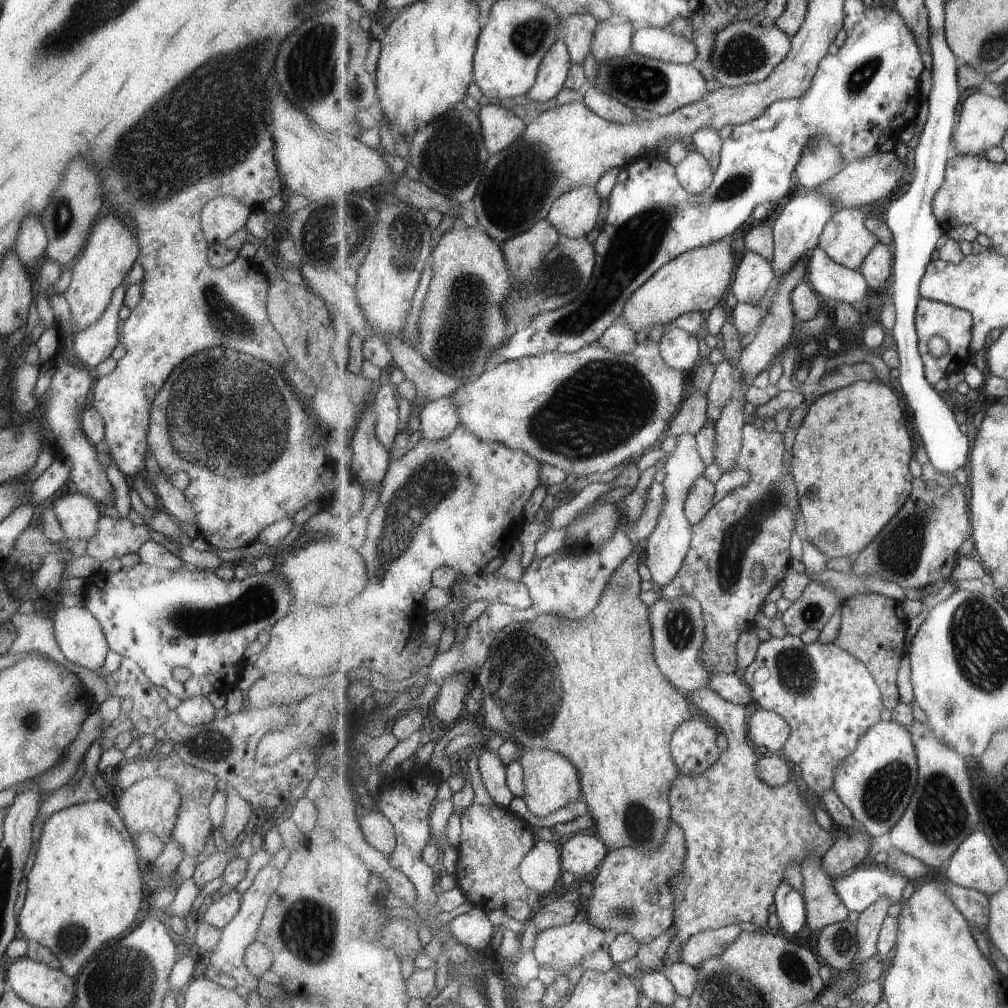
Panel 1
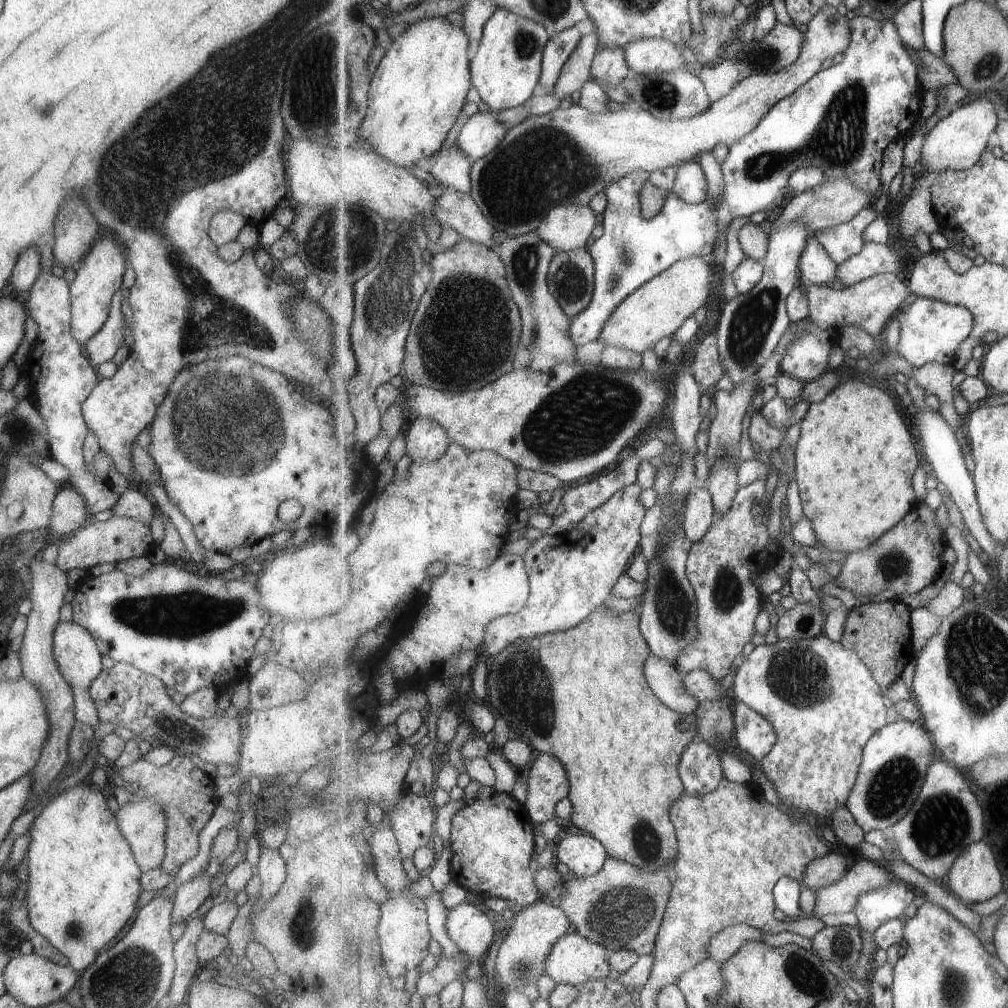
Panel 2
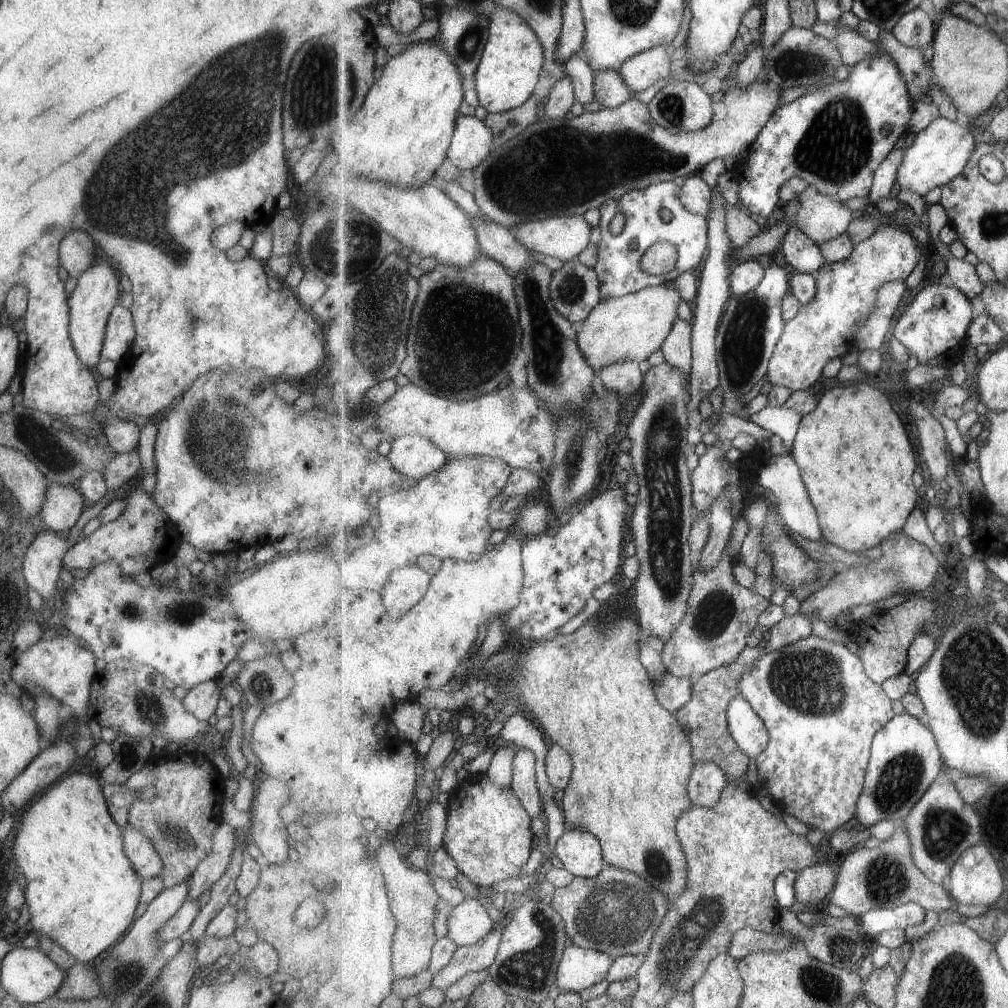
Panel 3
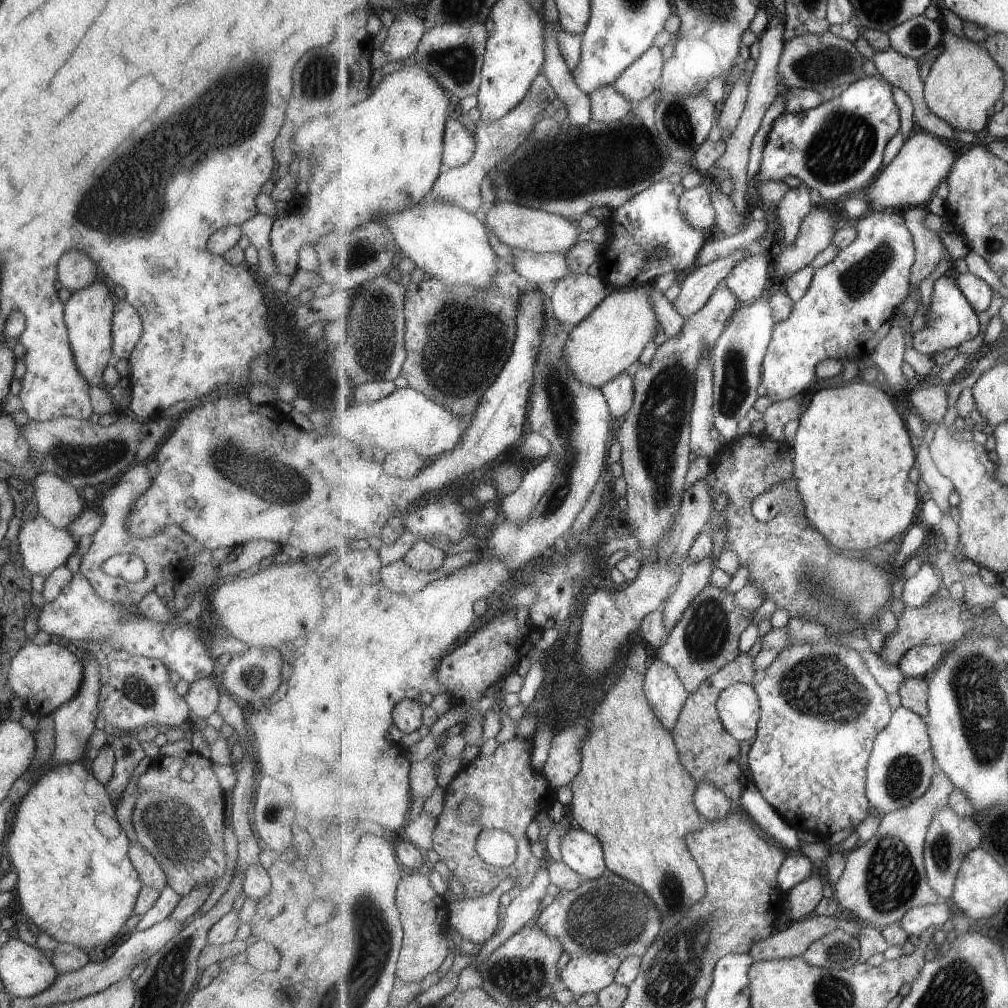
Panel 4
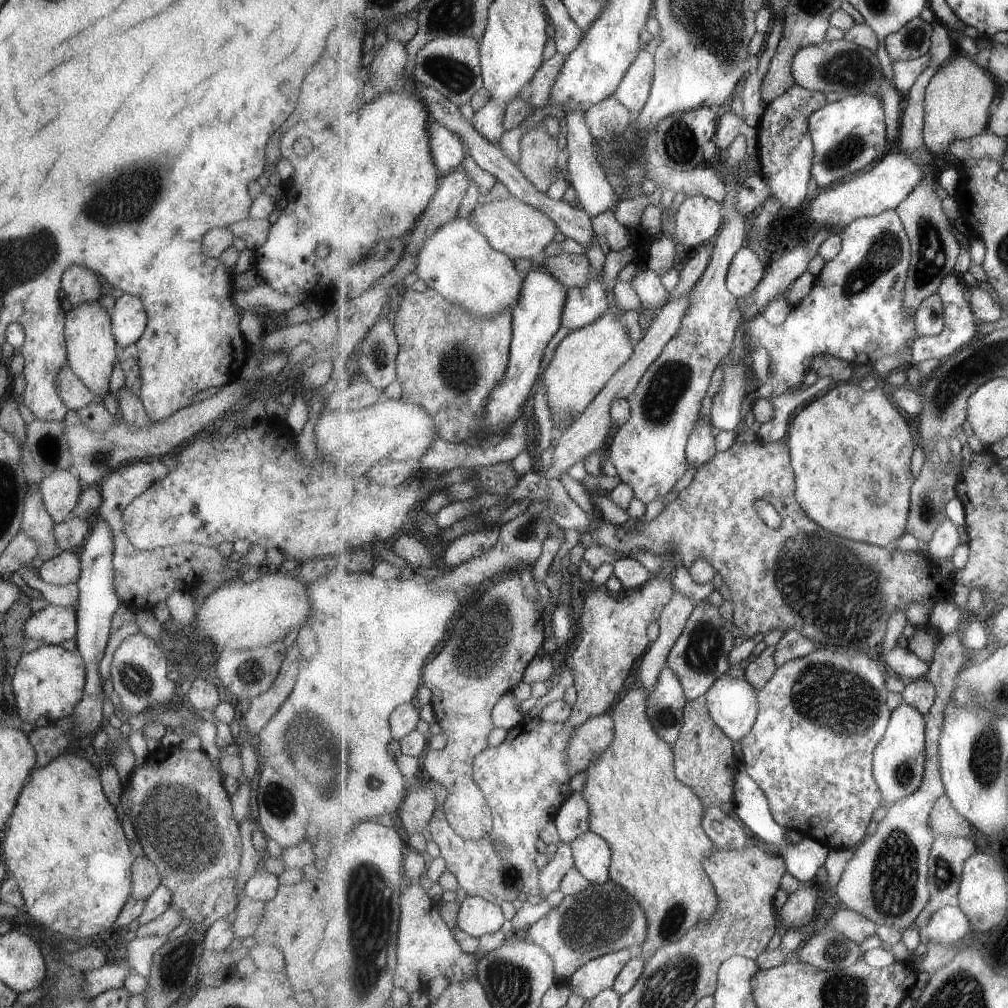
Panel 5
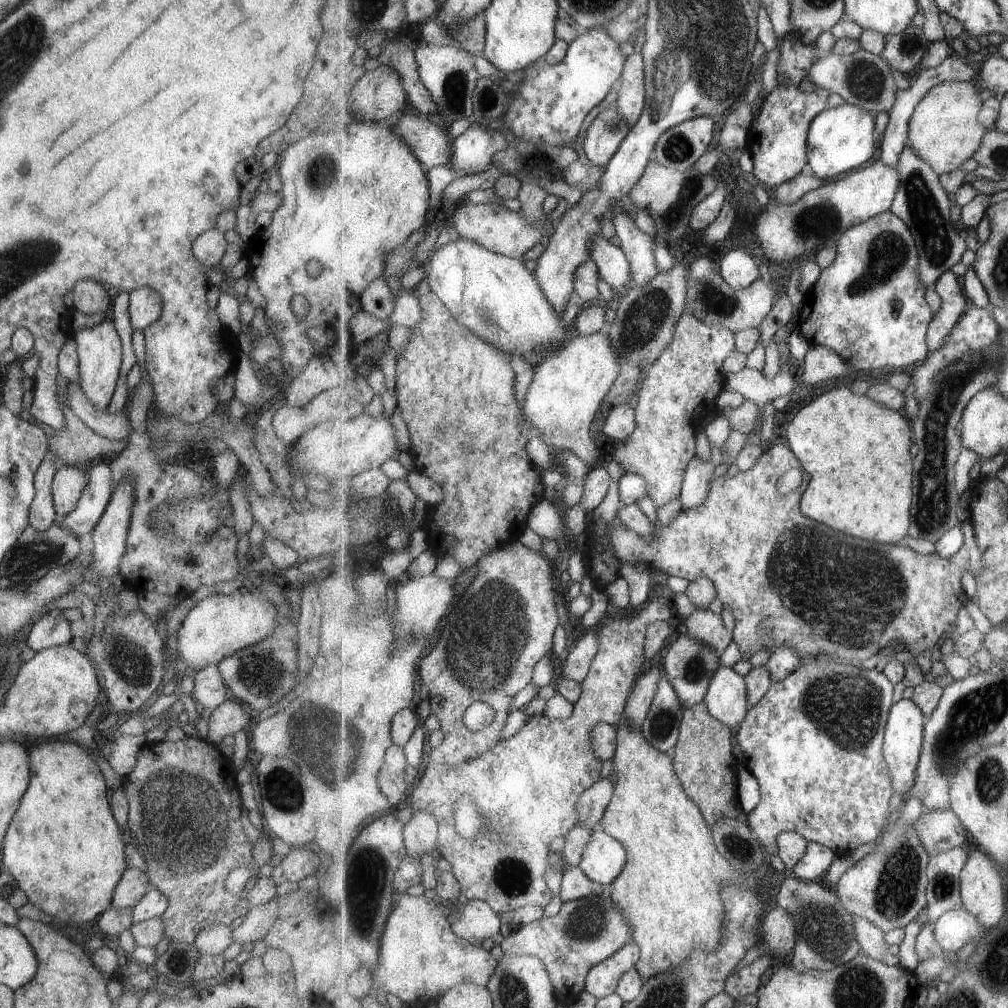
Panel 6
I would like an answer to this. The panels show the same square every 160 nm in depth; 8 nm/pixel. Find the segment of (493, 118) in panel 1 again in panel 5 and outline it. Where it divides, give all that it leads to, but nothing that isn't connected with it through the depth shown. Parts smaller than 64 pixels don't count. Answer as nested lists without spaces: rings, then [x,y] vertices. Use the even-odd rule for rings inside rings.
[[[435,120],[428,122],[428,132],[433,158],[441,176],[459,169],[468,154],[462,138]]]

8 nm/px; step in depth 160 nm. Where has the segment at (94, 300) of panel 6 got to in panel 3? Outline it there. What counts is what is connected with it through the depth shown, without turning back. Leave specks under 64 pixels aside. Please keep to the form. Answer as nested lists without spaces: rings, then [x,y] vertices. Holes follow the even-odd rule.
[[[83,231],[66,233],[58,246],[58,261],[73,278],[85,272],[98,256],[97,246]]]

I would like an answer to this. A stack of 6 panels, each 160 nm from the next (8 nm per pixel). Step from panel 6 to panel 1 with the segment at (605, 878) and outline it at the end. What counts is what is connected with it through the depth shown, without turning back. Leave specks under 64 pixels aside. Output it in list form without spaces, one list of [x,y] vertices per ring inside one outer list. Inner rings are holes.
[[[577,833],[561,846],[563,870],[574,876],[587,876],[604,862],[608,851],[608,845],[600,837]]]

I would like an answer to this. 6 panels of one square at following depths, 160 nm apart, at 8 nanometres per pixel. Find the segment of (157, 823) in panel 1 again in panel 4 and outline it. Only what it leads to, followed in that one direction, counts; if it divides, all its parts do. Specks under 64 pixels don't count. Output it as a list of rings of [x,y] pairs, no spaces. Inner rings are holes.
[[[137,842],[129,845],[128,859],[138,874],[142,886],[160,891],[166,885],[166,876],[157,861]]]

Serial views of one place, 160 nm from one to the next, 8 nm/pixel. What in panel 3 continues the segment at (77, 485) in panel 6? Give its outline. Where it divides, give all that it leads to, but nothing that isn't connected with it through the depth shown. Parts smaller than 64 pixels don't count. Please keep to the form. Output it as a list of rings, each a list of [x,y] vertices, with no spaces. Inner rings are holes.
[[[50,483],[38,513],[47,529],[65,535],[86,506],[76,486]]]

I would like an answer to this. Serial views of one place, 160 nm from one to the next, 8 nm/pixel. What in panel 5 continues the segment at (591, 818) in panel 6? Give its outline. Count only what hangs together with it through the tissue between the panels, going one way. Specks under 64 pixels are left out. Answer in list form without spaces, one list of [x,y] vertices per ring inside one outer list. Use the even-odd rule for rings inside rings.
[[[583,792],[573,793],[554,820],[561,843],[569,843],[590,830],[590,806]]]

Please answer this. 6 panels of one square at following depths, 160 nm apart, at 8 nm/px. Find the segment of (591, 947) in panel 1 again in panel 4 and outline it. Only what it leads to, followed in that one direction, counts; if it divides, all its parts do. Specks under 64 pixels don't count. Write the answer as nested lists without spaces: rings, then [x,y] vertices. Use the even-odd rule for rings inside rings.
[[[591,953],[570,959],[559,971],[561,987],[572,992],[574,999],[588,992],[599,994],[616,982],[616,972],[626,958],[626,955]]]

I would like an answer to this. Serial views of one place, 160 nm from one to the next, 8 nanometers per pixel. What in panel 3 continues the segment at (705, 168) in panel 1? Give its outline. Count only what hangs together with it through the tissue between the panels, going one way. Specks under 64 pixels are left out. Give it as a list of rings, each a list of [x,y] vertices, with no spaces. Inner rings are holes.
[[[700,173],[689,175],[684,178],[680,197],[682,205],[690,213],[707,216],[712,208],[714,188],[701,178]]]

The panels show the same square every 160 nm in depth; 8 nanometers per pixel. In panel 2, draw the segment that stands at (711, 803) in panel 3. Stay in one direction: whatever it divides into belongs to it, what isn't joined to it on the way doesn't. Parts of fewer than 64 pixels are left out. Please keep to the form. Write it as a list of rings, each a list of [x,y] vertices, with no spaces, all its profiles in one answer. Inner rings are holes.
[[[701,735],[696,736],[680,760],[680,775],[687,793],[700,797],[720,787],[725,777],[721,755]]]

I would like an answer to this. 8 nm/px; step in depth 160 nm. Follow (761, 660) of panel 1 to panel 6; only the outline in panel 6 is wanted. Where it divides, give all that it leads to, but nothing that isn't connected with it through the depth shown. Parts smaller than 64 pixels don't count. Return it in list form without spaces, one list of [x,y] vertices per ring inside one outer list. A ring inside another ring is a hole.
[[[819,656],[817,659],[803,662],[798,669],[795,669],[782,681],[774,682],[769,692],[752,710],[748,711],[748,715],[739,726],[737,740],[743,751],[744,758],[747,760],[747,766],[757,777],[757,780],[761,782],[763,798],[759,806],[749,814],[747,819],[750,827],[765,845],[768,854],[770,852],[778,854],[777,837],[787,831],[800,834],[810,843],[821,843],[832,848],[837,857],[850,855],[859,846],[863,846],[867,842],[873,842],[873,840],[877,842],[883,836],[889,826],[887,820],[891,816],[889,800],[893,798],[893,794],[896,792],[892,785],[892,774],[888,762],[884,757],[884,738],[890,711],[894,705],[893,688],[895,688],[895,683],[889,680],[889,677],[884,672],[877,672],[875,669],[862,670],[858,663],[851,662],[851,666],[847,666],[847,662]]]

